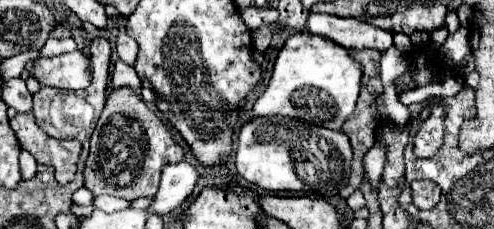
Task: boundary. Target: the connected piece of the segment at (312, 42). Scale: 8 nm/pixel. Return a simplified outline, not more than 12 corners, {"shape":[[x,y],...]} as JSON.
{"shape":[[322,36],[280,50],[252,118],[342,130],[360,64]]}

